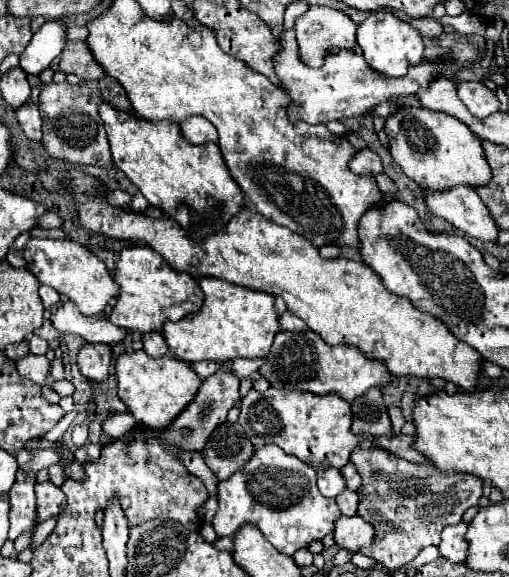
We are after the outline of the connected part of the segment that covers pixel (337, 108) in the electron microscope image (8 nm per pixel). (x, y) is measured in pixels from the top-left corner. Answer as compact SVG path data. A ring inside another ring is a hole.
M286 30L280 36L282 52L274 58L274 68L282 80L282 88L290 94L294 106L288 106L290 120L302 120L308 124L320 124L330 120L346 120L354 116L366 116L380 102L394 100L400 96L414 96L418 90L428 88L428 84L442 76L442 68L436 62L424 58L418 66L410 66L410 72L402 78L386 78L372 70L360 54L352 50L340 50L338 54L328 54L322 68L310 68L298 58L298 46L294 30Z

